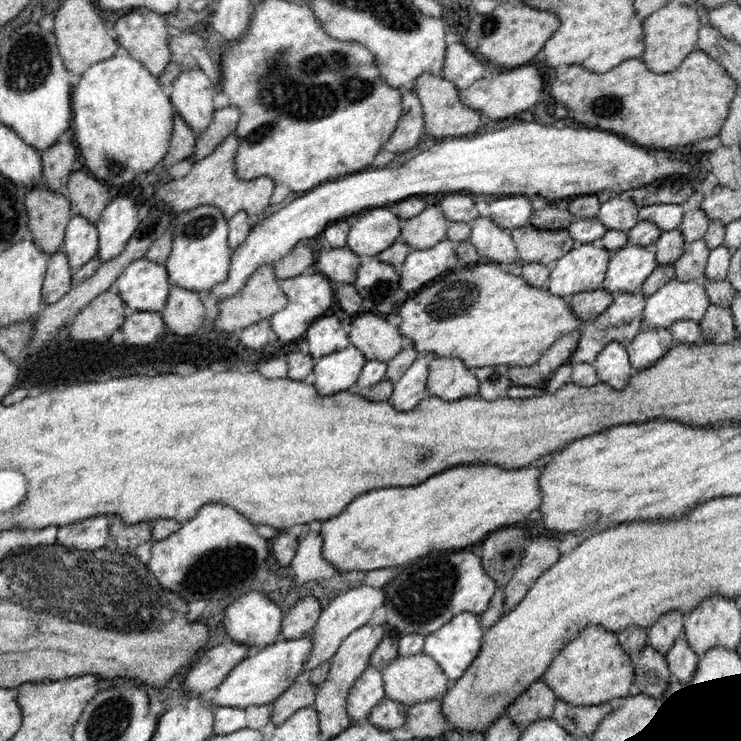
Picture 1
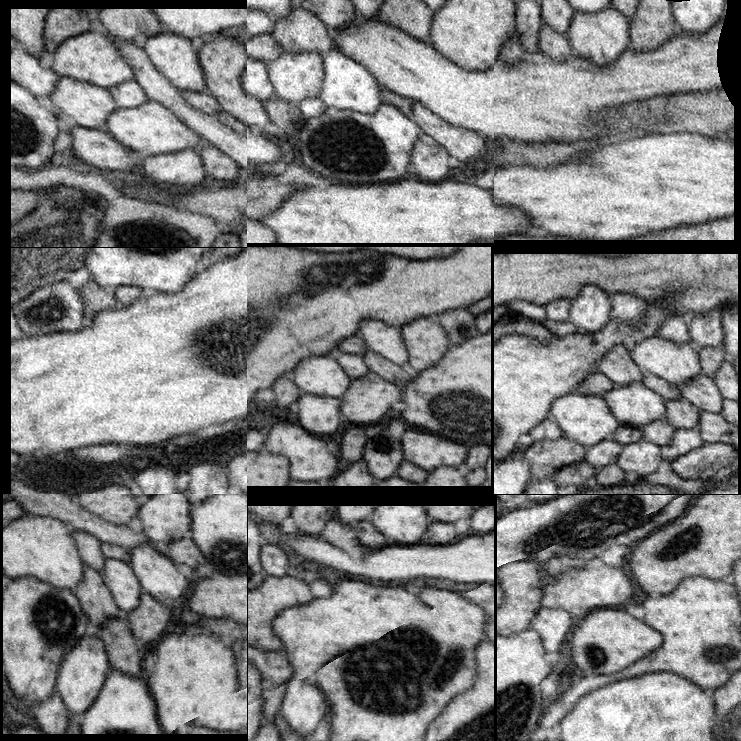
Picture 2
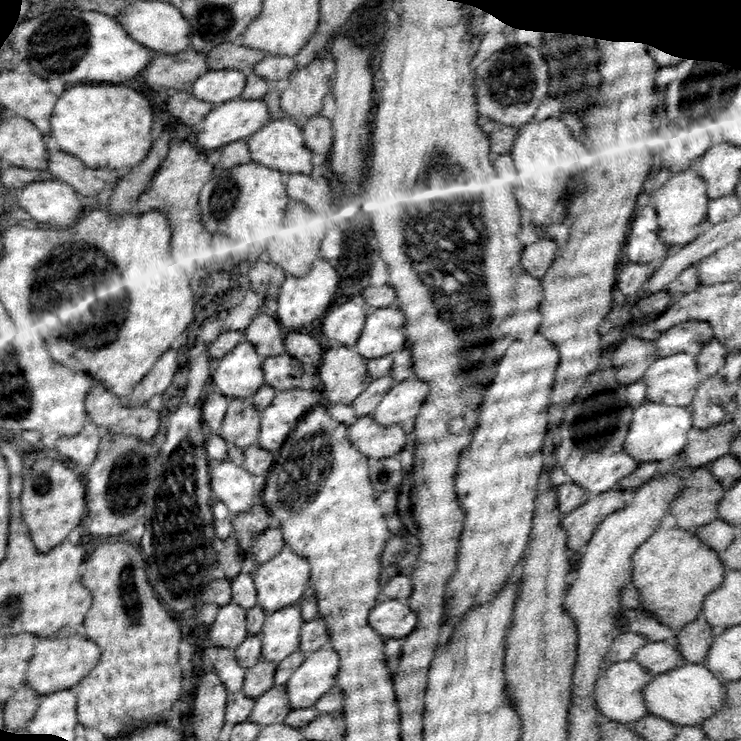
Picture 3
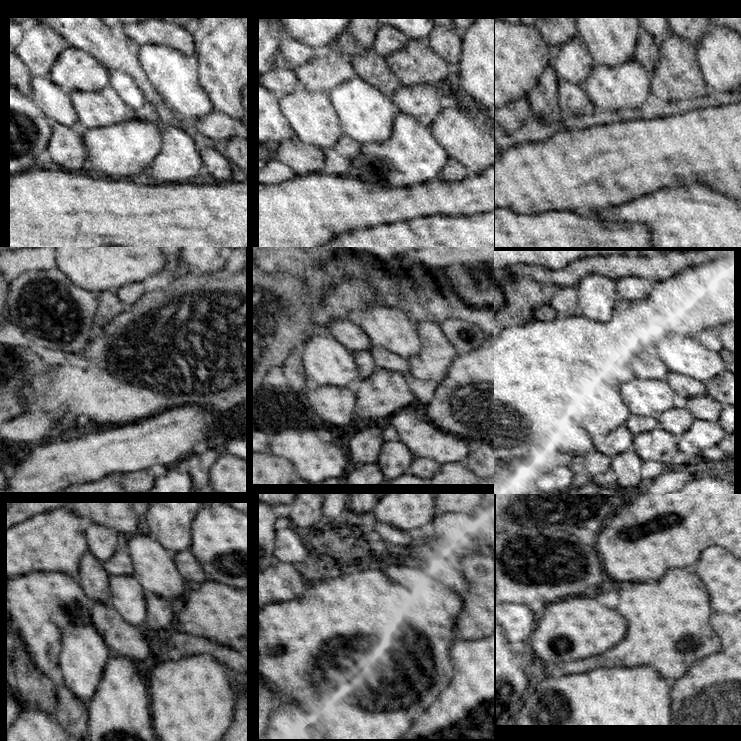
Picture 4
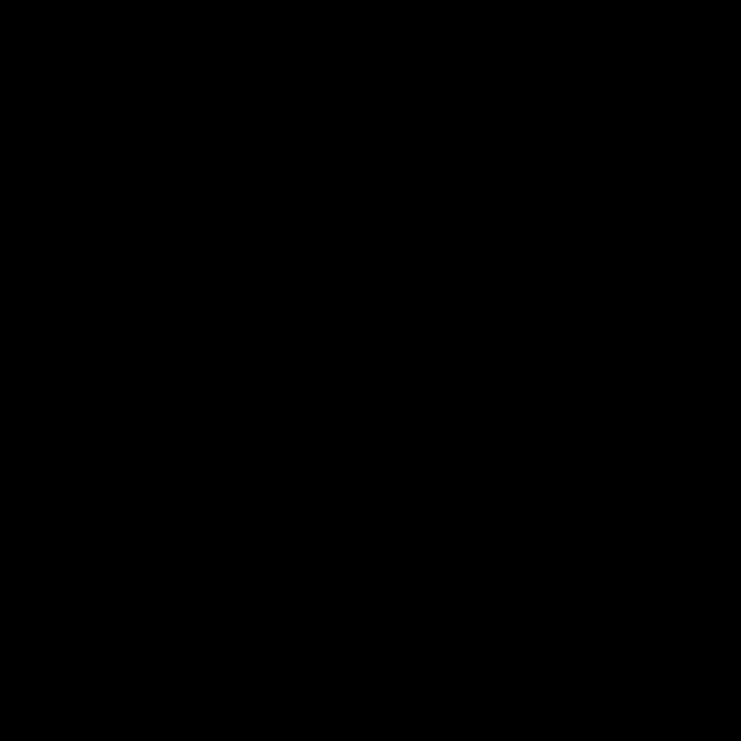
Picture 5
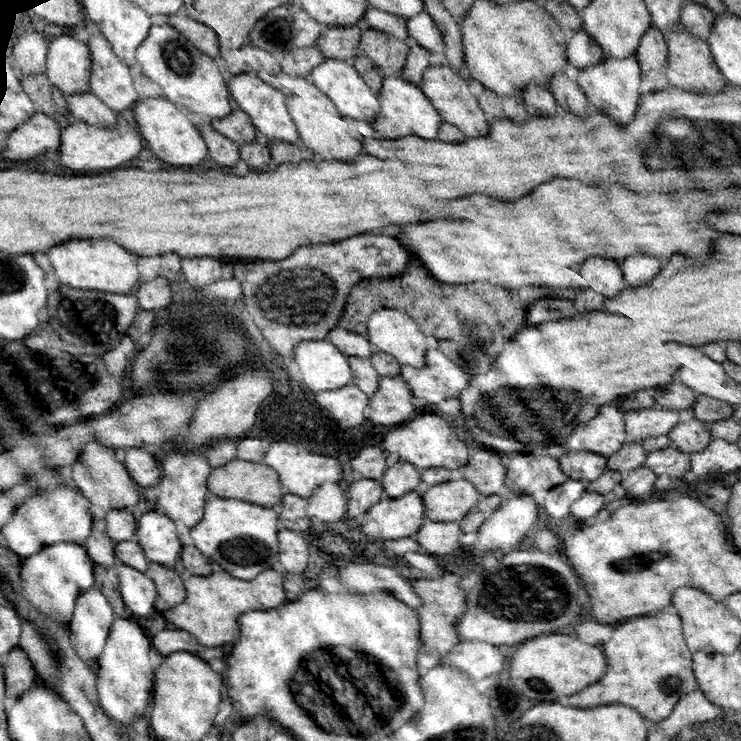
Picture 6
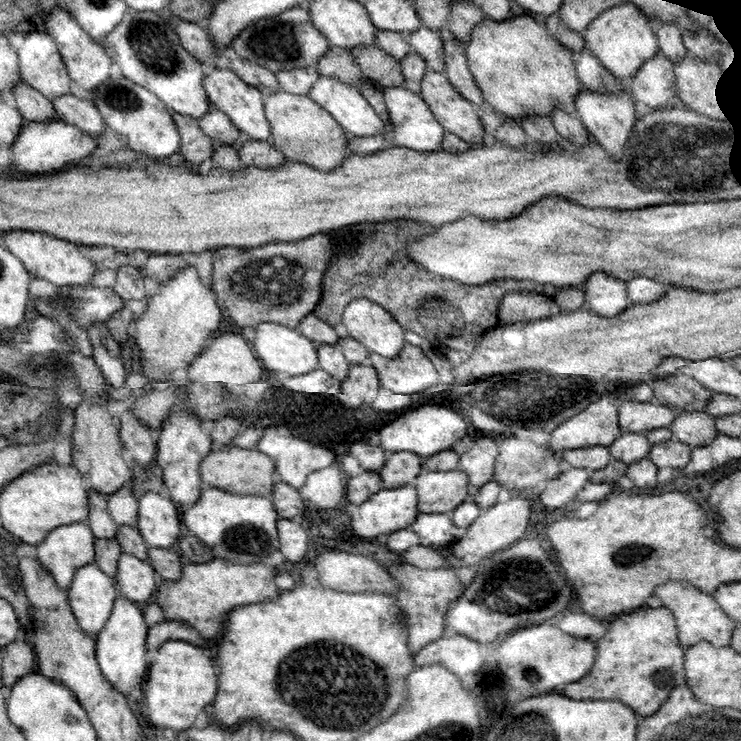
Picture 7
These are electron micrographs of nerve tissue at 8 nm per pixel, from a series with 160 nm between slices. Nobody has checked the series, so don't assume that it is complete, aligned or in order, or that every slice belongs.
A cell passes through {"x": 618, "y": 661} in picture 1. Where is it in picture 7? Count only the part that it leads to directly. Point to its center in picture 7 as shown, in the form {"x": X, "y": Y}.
{"x": 521, "y": 69}

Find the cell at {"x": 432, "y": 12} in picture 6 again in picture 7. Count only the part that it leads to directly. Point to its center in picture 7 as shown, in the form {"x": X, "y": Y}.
{"x": 457, "y": 69}

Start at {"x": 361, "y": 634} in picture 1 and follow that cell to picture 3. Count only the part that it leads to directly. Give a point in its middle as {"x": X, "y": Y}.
{"x": 737, "y": 315}

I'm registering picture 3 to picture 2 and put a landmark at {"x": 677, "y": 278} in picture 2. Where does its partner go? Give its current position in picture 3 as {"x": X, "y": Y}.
{"x": 396, "y": 708}

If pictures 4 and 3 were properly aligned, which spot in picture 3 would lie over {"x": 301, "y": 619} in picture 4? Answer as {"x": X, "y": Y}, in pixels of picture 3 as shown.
{"x": 147, "y": 239}

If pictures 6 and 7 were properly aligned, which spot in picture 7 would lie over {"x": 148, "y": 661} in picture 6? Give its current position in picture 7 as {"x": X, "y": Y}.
{"x": 151, "y": 651}

